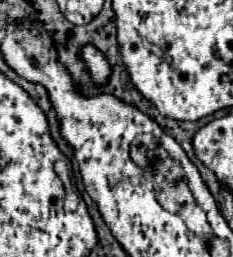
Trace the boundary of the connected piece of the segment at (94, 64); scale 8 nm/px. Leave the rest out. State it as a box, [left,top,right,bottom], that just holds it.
[81,47,111,85]

